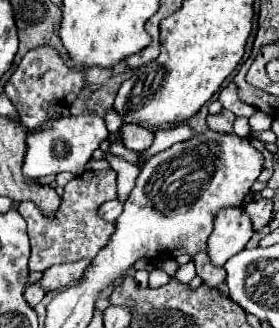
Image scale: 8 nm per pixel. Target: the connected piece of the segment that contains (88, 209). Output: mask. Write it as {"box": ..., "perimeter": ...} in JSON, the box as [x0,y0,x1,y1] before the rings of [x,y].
{"box":[18,168,116,272],"perimeter":[[[112,168],[100,172],[84,172],[70,180],[64,188],[62,204],[54,216],[44,216],[40,208],[32,202],[22,202],[18,206],[20,214],[27,223],[31,253],[28,262],[29,271],[44,272],[54,264],[76,262],[82,258],[94,258],[98,250],[108,242],[114,232],[114,224],[108,224],[96,216],[96,210],[106,200],[116,198],[116,172]]]}

